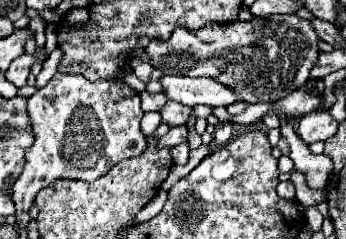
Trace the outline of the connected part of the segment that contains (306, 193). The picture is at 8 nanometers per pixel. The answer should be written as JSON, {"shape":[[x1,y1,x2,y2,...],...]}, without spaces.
{"shape":[[294,182,296,186,296,200,300,200,306,206,314,206,324,200,324,190,312,190,306,182]]}

